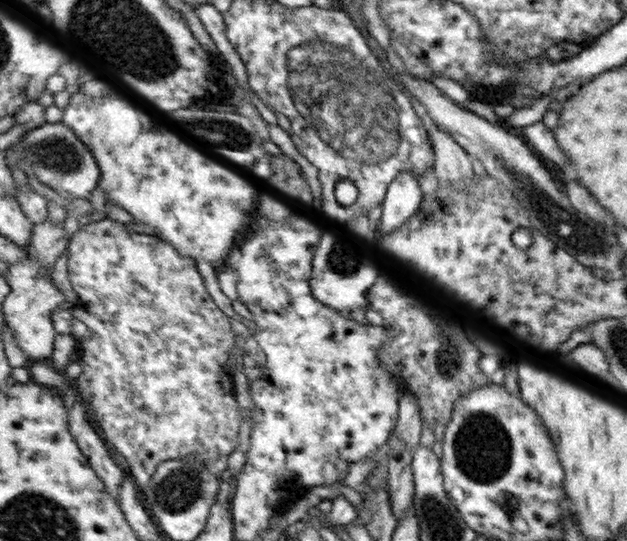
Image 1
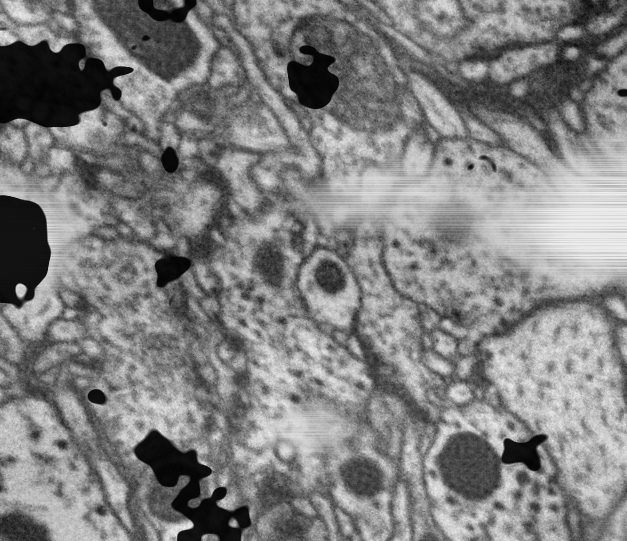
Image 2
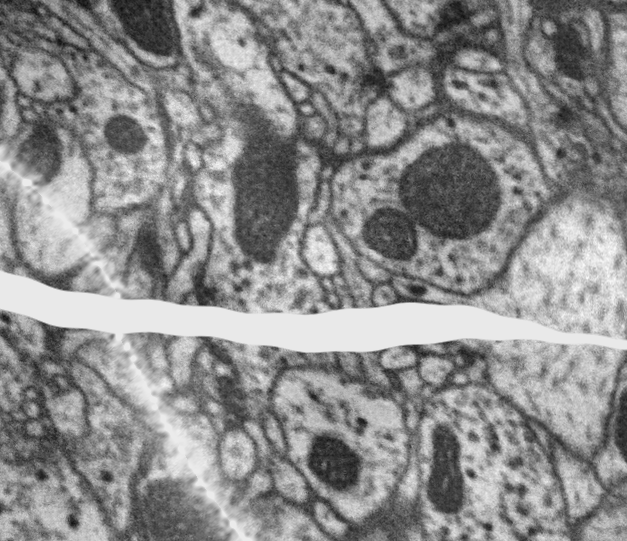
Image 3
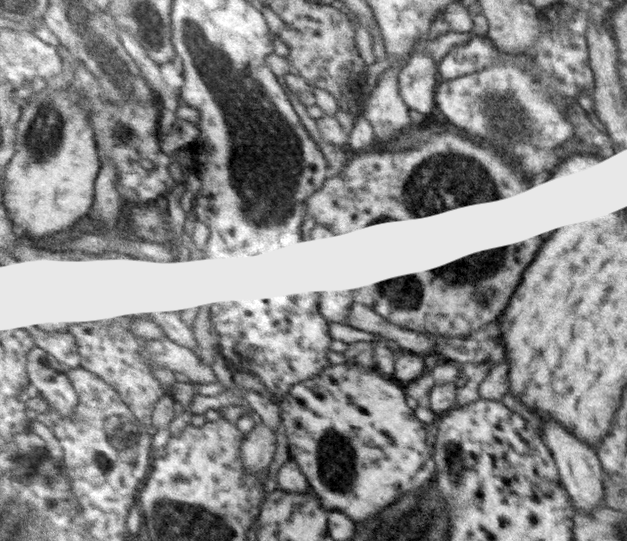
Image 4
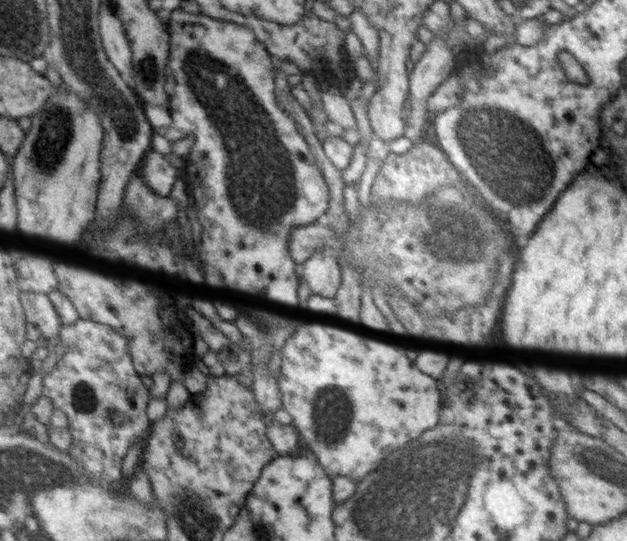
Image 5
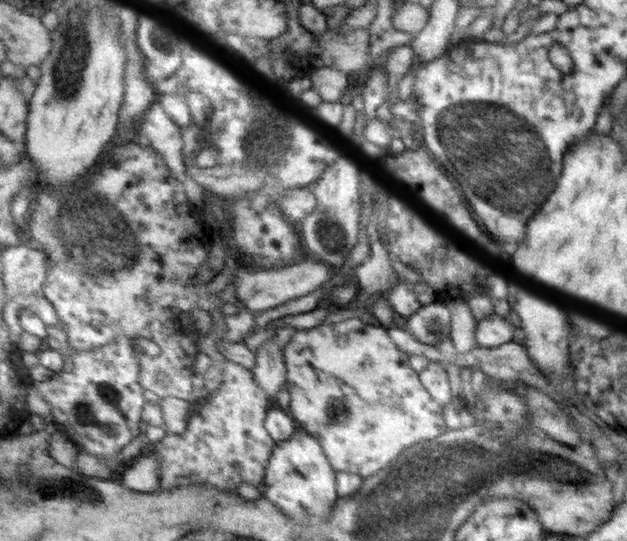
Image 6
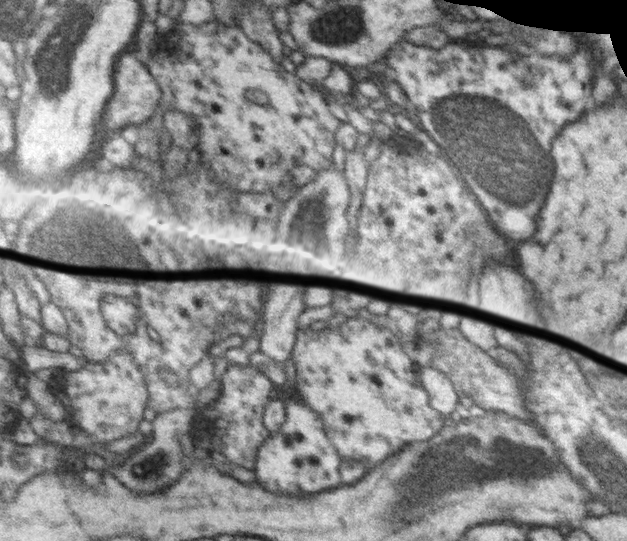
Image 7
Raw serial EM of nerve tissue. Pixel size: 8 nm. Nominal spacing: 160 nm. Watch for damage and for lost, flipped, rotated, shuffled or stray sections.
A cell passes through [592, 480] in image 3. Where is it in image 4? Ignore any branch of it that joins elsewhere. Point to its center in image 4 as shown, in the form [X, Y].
[580, 470]

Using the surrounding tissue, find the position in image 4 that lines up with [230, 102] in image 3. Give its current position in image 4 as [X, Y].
[233, 104]

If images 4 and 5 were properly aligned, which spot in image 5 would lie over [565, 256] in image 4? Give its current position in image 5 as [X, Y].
[557, 260]

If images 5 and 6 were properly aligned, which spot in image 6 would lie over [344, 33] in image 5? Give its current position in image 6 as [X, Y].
[334, 46]

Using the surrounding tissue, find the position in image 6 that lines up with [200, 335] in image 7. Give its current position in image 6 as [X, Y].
[196, 335]

